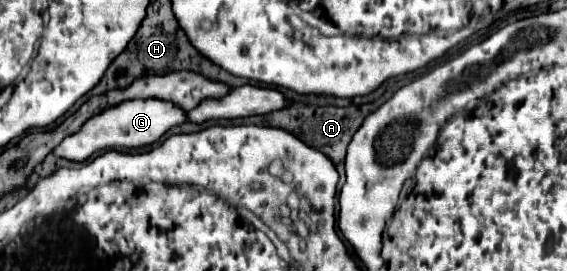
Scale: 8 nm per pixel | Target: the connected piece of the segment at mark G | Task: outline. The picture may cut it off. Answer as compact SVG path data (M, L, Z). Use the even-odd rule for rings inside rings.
M134 99L134 101L124 101L118 107L110 107L100 115L94 115L92 121L86 121L80 131L74 135L68 135L56 149L56 157L64 157L68 161L86 161L90 155L102 149L136 149L144 147L150 143L156 143L170 127L184 123L184 111L178 109L176 105L170 105L168 101L160 99Z

